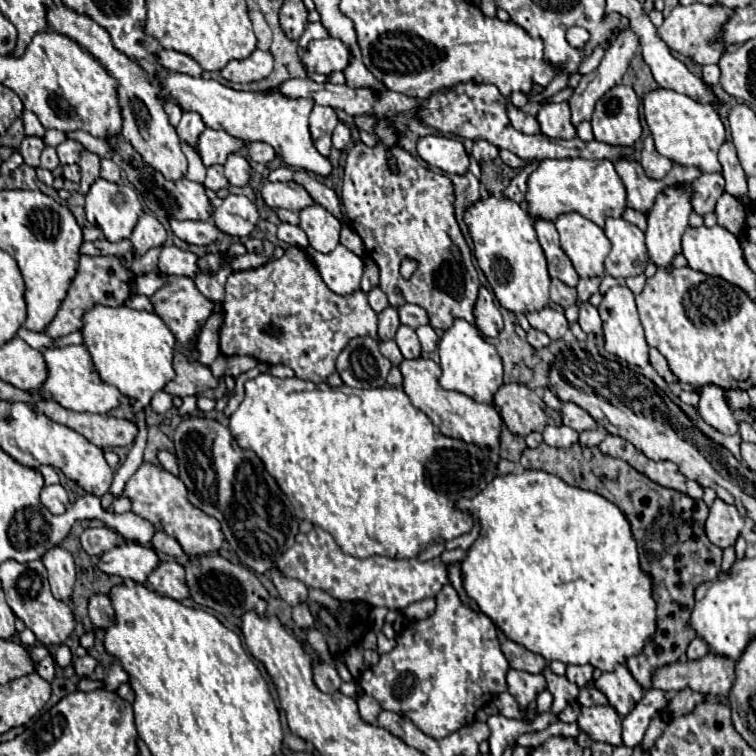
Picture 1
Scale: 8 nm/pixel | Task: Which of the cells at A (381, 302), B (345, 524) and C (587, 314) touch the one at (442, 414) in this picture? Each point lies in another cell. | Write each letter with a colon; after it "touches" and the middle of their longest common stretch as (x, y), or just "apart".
A: apart
B: touches (438, 427)
C: apart

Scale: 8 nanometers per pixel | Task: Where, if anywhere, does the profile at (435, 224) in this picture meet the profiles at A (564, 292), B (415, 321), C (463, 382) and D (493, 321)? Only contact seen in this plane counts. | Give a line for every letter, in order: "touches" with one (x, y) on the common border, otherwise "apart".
A: apart
B: touches (420, 306)
C: touches (455, 320)
D: touches (474, 306)

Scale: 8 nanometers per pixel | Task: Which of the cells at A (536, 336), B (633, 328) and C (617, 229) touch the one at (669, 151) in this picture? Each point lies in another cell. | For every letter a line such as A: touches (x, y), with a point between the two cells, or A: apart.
A: apart
B: apart
C: apart

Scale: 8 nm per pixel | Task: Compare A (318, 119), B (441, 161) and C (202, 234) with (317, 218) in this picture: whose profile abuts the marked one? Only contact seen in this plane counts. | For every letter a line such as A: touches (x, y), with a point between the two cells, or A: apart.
A: apart
B: apart
C: apart

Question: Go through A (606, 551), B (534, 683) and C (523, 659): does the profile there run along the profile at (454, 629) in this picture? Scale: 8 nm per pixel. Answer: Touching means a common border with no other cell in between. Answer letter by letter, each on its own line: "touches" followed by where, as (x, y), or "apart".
A: touches (489, 618)
B: touches (506, 680)
C: touches (502, 649)

